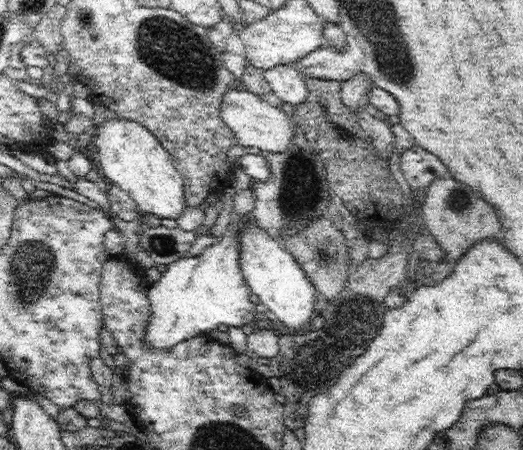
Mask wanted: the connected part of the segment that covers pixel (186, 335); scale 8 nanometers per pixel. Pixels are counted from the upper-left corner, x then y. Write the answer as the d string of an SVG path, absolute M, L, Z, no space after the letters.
M233 222L220 241L209 245L196 257L187 255L171 263L158 281L151 283L148 289L150 301L150 323L144 333L144 342L158 350L169 350L173 345L190 339L198 334L209 334L218 325L244 327L248 329L254 323L254 315L260 309L250 301L251 290L240 271L240 235L239 223Z

